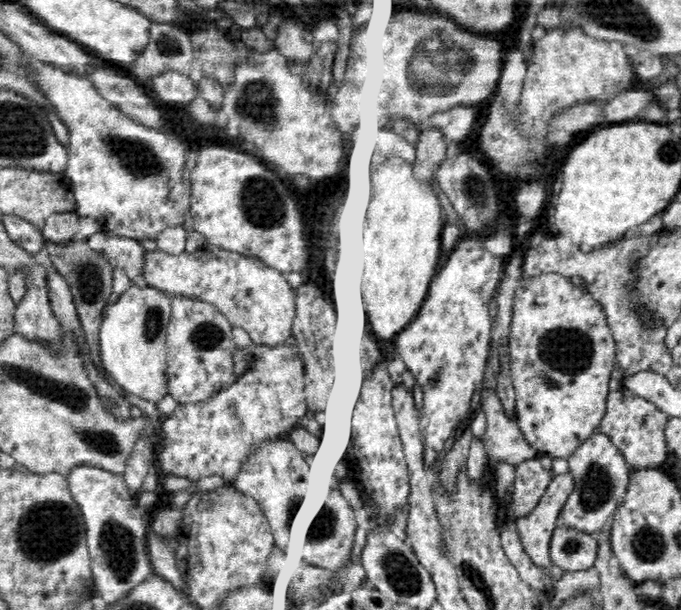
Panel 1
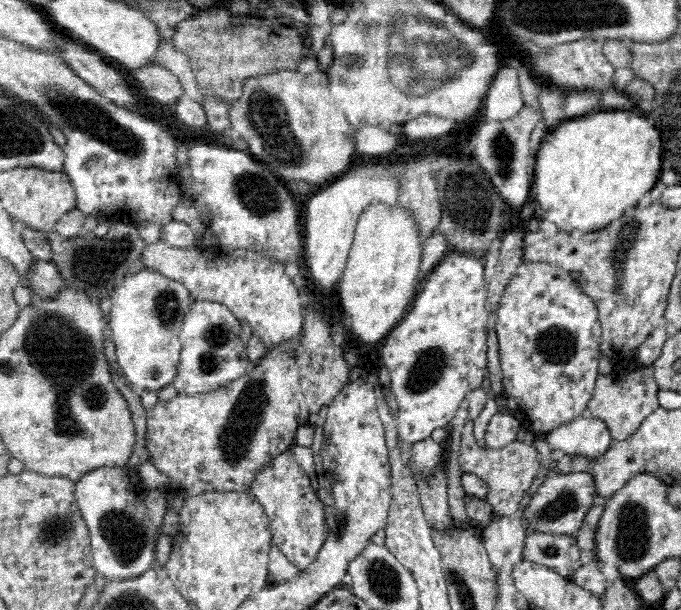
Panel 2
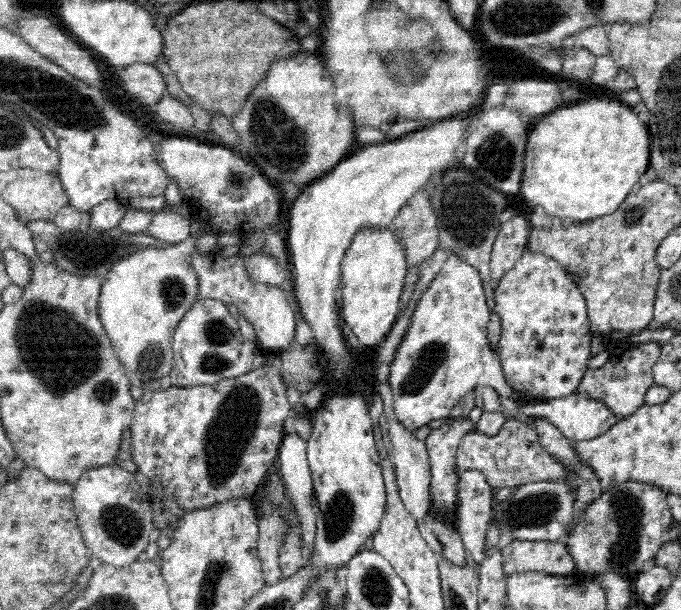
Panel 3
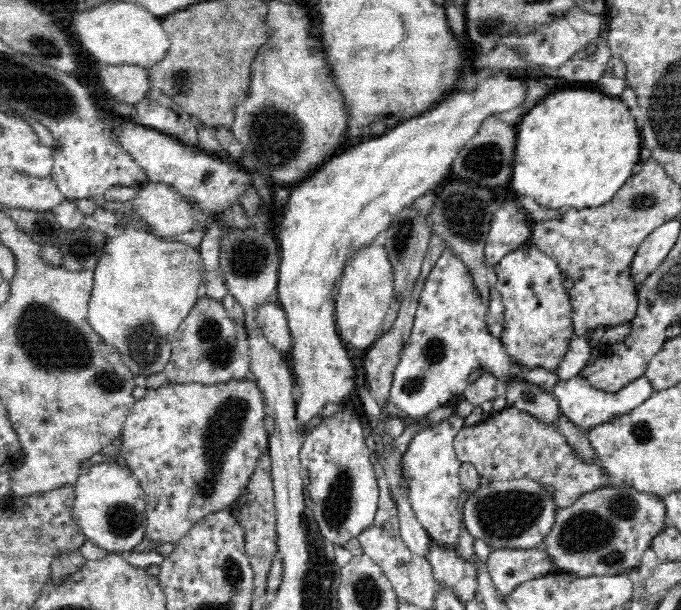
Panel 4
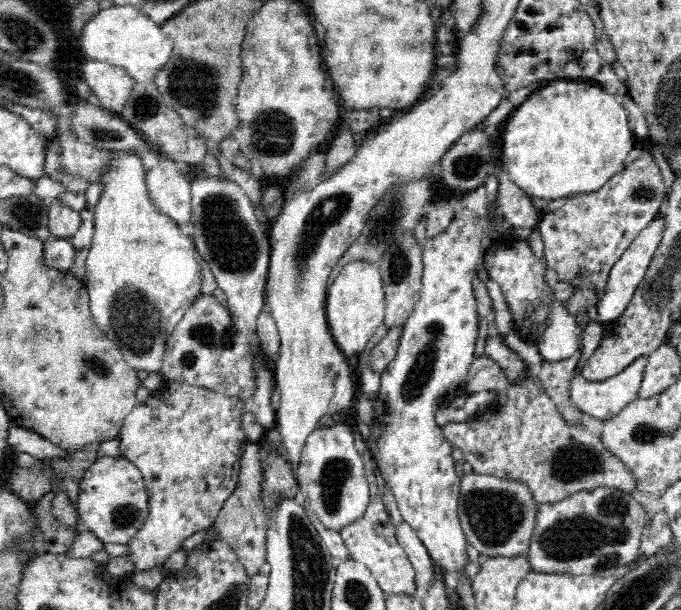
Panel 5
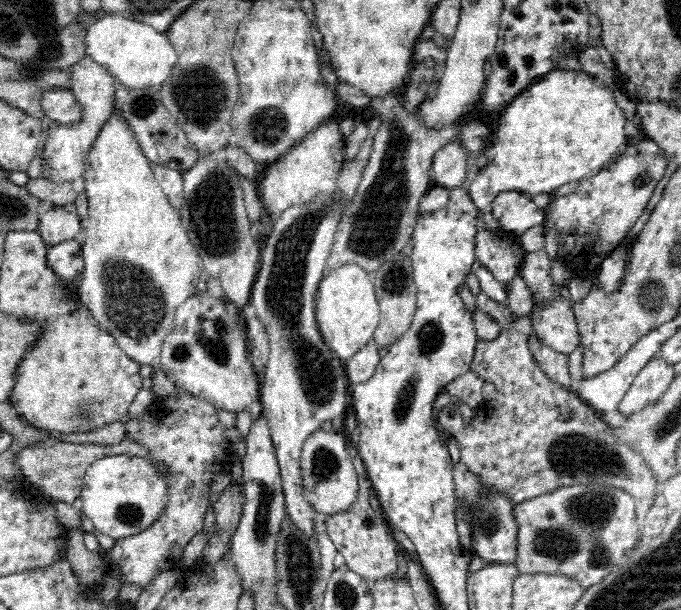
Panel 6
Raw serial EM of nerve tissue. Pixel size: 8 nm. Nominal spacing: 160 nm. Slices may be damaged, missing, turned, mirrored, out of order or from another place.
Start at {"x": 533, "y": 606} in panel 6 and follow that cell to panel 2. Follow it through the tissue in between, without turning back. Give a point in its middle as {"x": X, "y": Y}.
{"x": 554, "y": 595}

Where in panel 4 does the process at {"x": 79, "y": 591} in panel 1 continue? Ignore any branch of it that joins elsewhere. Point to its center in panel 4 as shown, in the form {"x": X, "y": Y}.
{"x": 10, "y": 554}

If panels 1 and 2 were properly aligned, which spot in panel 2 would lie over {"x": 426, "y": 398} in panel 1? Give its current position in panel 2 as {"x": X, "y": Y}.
{"x": 416, "y": 396}

